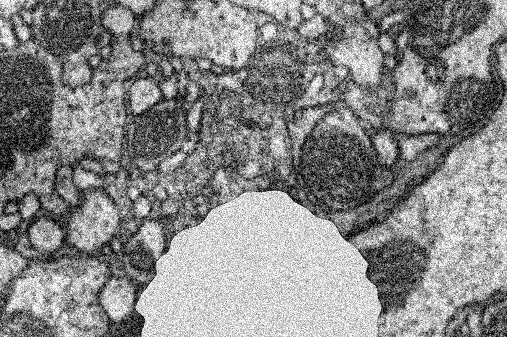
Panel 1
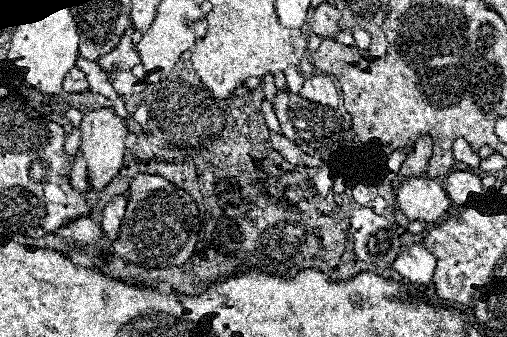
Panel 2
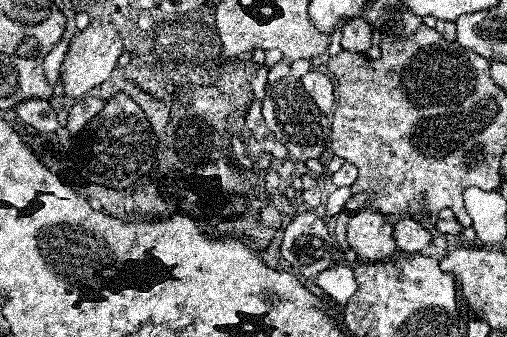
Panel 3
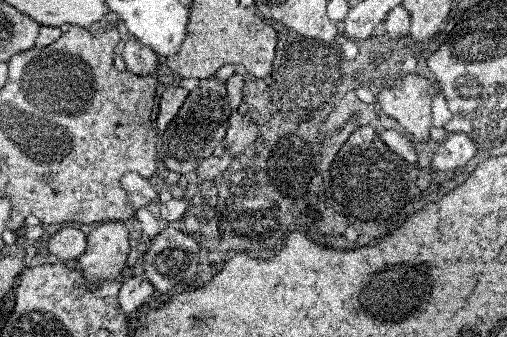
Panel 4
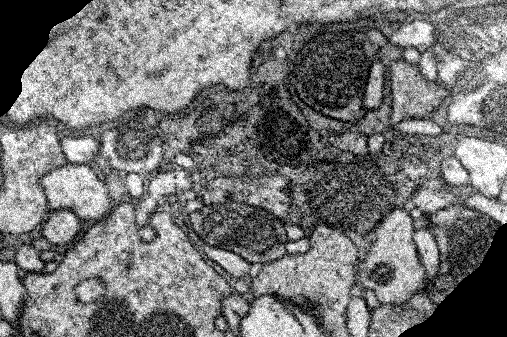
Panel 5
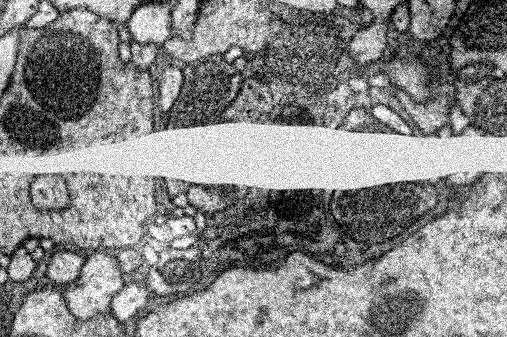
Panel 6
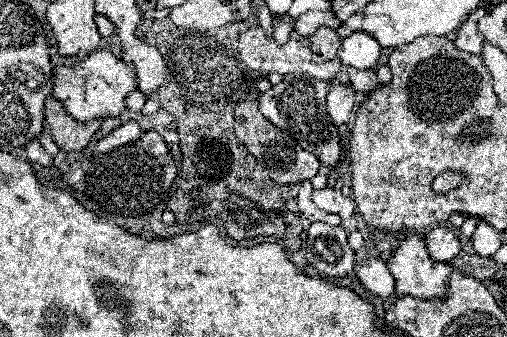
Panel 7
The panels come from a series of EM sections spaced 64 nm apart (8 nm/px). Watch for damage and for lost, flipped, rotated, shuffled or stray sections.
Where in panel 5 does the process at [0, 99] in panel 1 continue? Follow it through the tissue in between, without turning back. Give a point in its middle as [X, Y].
[152, 328]

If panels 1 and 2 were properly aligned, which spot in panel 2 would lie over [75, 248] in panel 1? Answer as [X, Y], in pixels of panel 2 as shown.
[440, 209]

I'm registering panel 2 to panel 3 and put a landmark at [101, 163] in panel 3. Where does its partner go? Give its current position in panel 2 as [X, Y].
[151, 246]

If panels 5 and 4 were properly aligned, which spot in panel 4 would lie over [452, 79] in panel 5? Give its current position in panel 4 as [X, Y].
[457, 95]

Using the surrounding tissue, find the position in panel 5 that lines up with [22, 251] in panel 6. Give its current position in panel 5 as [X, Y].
[39, 268]

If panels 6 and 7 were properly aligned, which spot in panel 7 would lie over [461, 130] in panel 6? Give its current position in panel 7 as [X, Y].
[45, 144]

